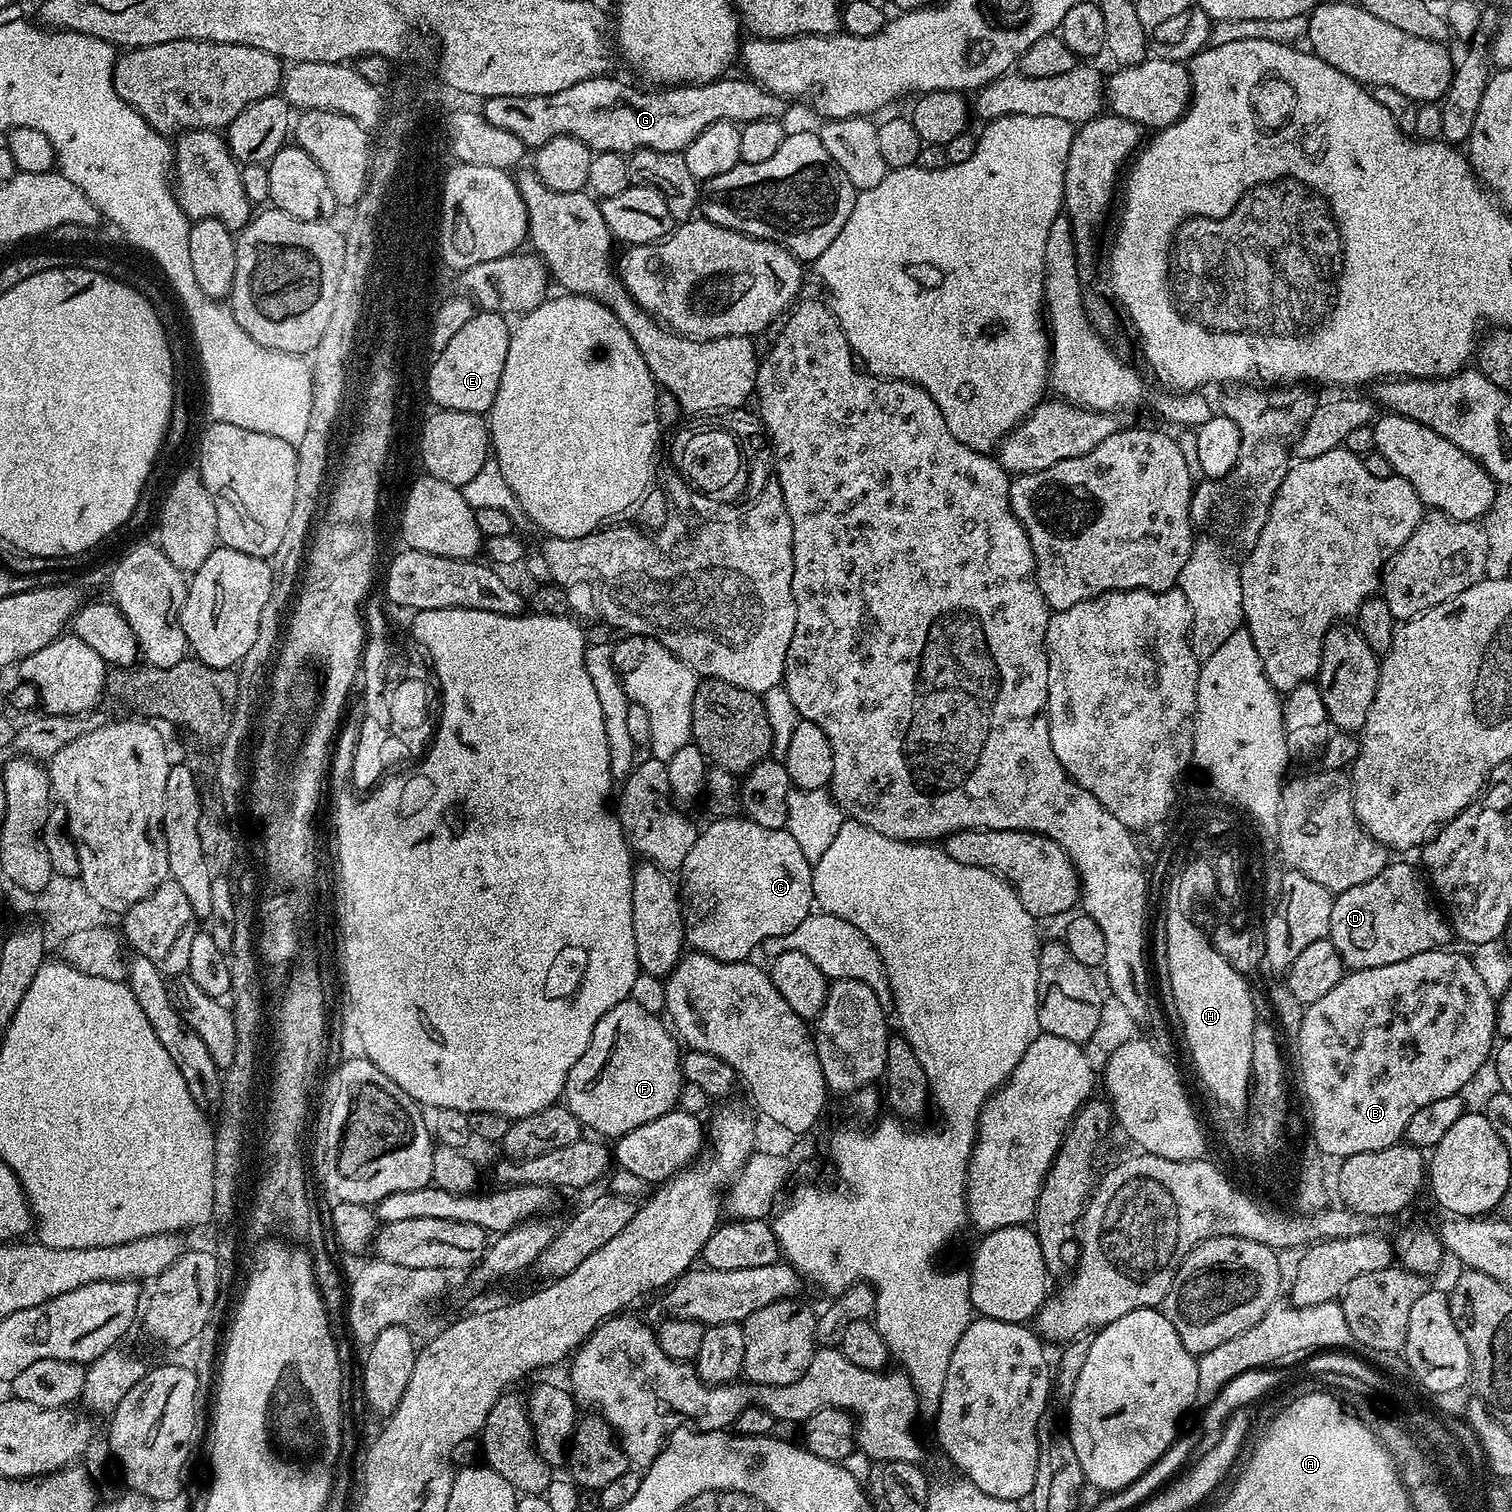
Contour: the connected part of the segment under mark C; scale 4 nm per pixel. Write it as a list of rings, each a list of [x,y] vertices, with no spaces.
[[[743,815],[713,819],[699,829],[678,876],[689,949],[718,962],[747,961],[766,939],[790,934],[814,911],[813,861],[802,854],[787,827],[766,830]]]

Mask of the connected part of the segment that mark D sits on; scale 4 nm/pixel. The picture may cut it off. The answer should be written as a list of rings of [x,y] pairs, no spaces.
[[[1404,862],[1389,863],[1368,882],[1350,887],[1349,890],[1339,892],[1333,897],[1328,939],[1338,950],[1345,967],[1353,971],[1389,965],[1426,950],[1445,947],[1446,942],[1452,938],[1451,925],[1433,901],[1435,902],[1433,893],[1418,868],[1416,870]]]

